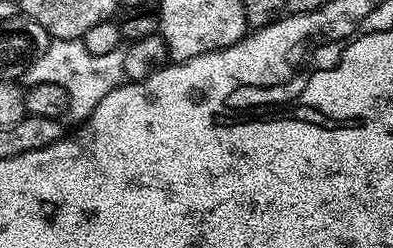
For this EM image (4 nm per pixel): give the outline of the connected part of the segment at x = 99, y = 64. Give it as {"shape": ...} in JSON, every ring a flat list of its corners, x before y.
{"shape":[[58,38,50,41,47,52,43,52,43,56,39,56,39,60,35,60,31,68,27,68,23,82,26,87,35,84,59,84,59,88,67,92,69,101,63,115,64,121,80,124,93,115,93,109,103,100,103,96,107,96,126,81,123,72,124,55,124,49,119,48,103,56,91,56,91,52,87,52,84,41,76,38,71,40]]}

